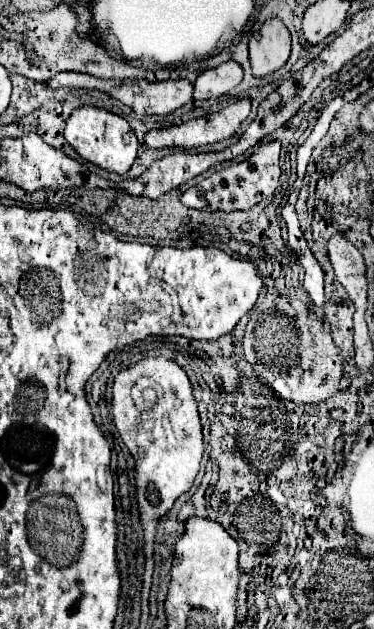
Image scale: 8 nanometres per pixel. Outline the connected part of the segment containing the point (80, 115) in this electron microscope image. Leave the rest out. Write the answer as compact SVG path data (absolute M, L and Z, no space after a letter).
M80 106L72 112L72 116L66 122L66 132L64 132L68 144L88 162L114 172L114 174L126 174L134 160L136 160L136 152L138 152L138 140L136 134L132 132L130 124L104 110L104 108L96 108L96 106Z

